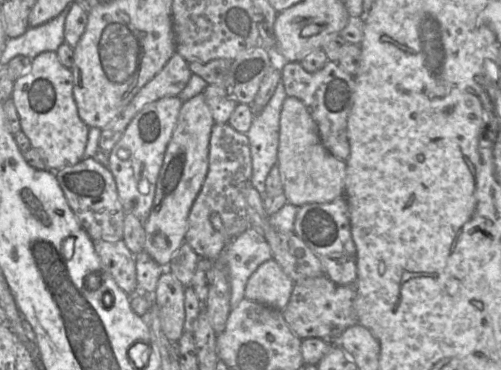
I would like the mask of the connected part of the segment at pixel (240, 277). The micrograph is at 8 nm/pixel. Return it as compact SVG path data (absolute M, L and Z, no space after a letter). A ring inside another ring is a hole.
M252 227L228 242L216 260L224 263L227 269L231 310L245 298L245 287L249 277L262 263L270 259L272 251L269 244Z

